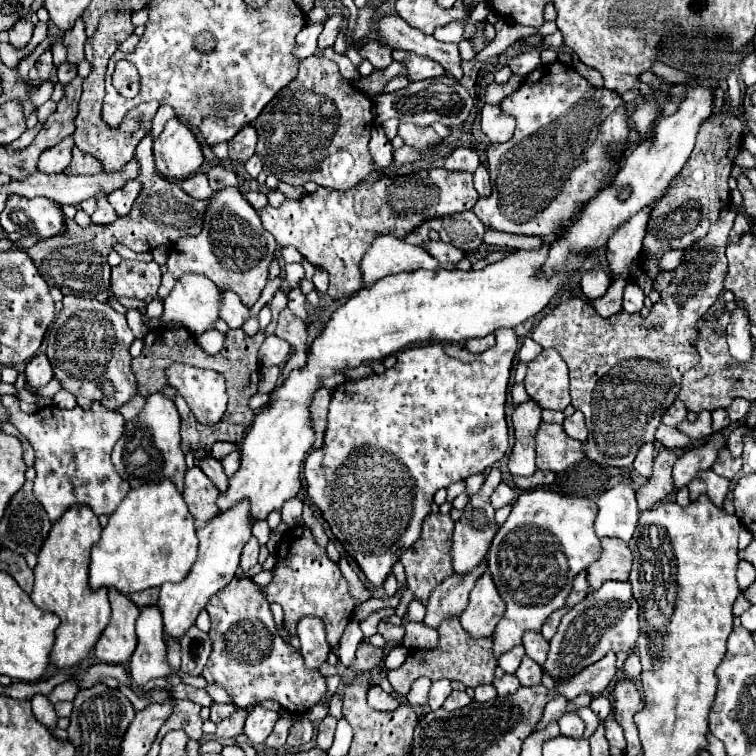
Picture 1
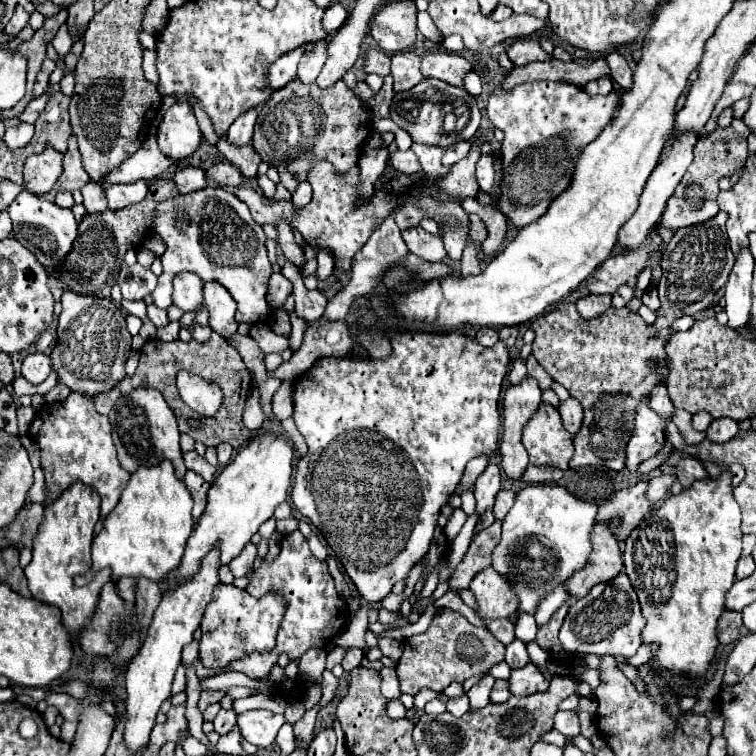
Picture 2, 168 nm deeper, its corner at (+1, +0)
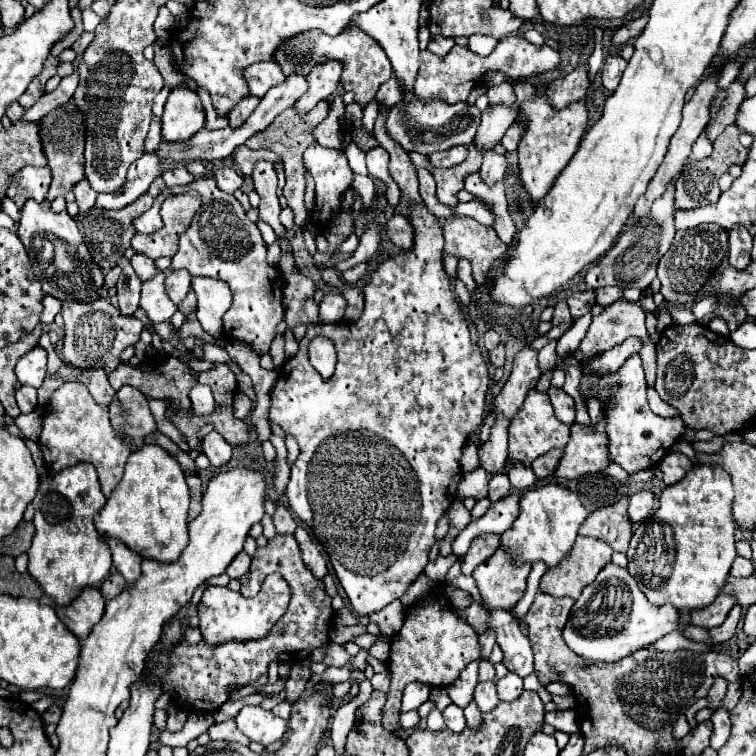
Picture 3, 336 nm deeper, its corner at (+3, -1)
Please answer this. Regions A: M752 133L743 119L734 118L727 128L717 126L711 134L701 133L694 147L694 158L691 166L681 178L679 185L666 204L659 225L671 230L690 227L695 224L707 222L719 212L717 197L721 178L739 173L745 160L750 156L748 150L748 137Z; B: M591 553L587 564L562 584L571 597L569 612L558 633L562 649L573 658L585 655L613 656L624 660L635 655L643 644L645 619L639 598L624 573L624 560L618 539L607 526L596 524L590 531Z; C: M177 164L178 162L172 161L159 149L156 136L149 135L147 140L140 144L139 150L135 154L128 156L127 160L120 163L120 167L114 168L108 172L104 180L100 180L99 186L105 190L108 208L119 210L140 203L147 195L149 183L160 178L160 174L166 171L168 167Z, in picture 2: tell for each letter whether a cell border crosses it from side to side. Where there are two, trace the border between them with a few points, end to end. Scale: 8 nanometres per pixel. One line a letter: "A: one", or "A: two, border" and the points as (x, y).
A: one
B: two, border (622, 571), (613, 578), (595, 584), (582, 597), (571, 601)
C: two, border (148, 183), (139, 178), (132, 182), (115, 182), (105, 190)

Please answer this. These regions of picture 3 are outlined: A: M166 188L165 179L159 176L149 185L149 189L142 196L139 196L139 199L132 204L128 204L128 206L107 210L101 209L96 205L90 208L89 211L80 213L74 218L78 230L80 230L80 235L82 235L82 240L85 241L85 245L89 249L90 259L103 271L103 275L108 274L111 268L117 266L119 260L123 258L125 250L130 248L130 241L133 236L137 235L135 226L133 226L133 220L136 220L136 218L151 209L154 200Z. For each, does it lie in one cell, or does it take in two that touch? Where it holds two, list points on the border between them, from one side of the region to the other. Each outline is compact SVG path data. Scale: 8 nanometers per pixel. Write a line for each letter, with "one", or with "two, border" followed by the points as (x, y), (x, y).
A: one

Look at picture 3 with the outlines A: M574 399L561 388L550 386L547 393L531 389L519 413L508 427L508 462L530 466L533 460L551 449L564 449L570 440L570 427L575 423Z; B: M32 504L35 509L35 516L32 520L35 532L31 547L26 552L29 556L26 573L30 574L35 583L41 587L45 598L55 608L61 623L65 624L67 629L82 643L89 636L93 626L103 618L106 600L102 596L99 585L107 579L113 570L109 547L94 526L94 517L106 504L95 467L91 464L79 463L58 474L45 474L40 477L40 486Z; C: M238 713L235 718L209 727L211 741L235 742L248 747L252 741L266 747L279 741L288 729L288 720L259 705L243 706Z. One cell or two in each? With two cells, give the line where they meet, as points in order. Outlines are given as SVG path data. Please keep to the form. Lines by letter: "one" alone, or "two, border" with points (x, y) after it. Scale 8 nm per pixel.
A: two, border (546, 393), (554, 415), (569, 427)
B: two, border (98, 586), (88, 585), (68, 604), (63, 606), (51, 603)
C: two, border (234, 718), (236, 727), (249, 741)

